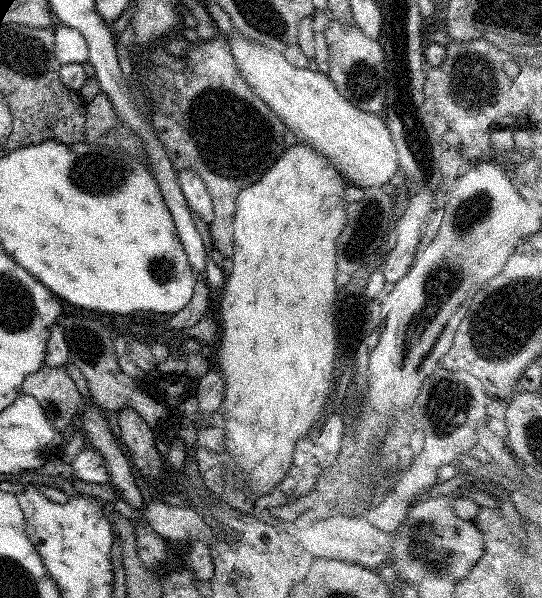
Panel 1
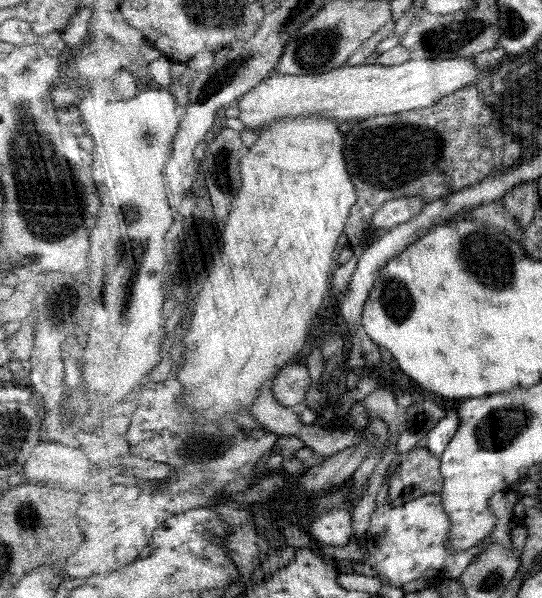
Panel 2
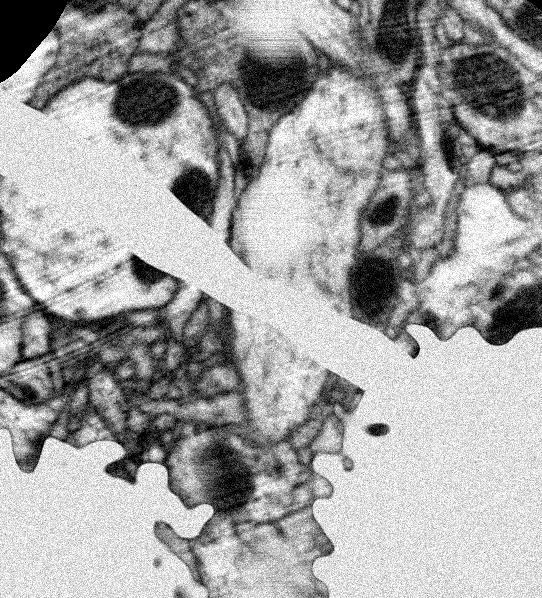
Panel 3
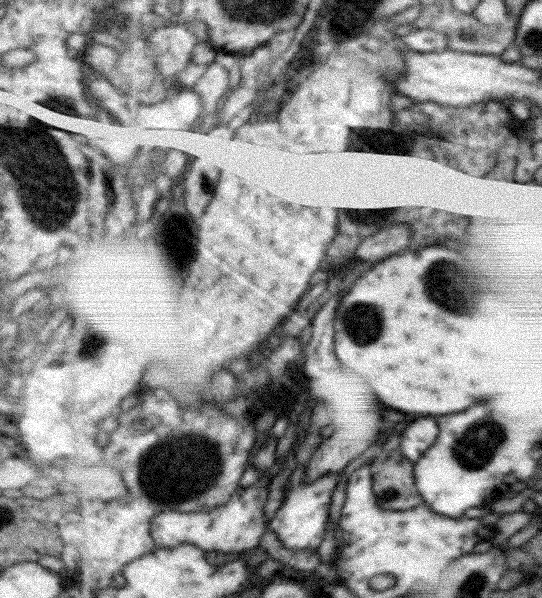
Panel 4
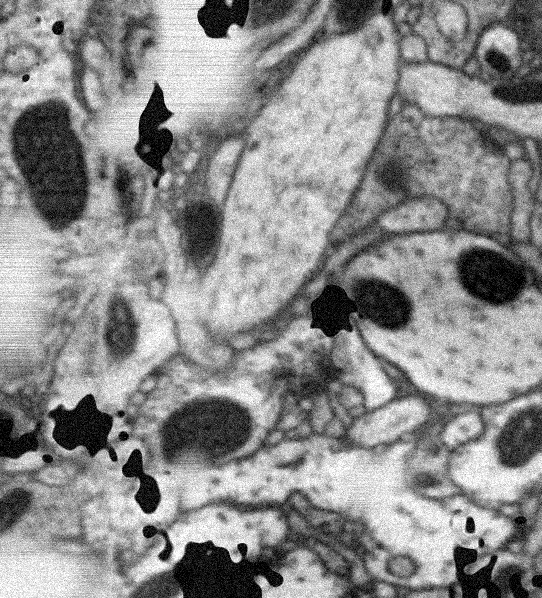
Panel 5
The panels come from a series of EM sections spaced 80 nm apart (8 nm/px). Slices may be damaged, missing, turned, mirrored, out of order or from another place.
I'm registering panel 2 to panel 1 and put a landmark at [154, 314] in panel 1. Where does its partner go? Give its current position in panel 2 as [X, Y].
[386, 350]

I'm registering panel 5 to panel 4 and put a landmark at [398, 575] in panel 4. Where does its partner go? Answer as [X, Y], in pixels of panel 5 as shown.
[424, 564]

